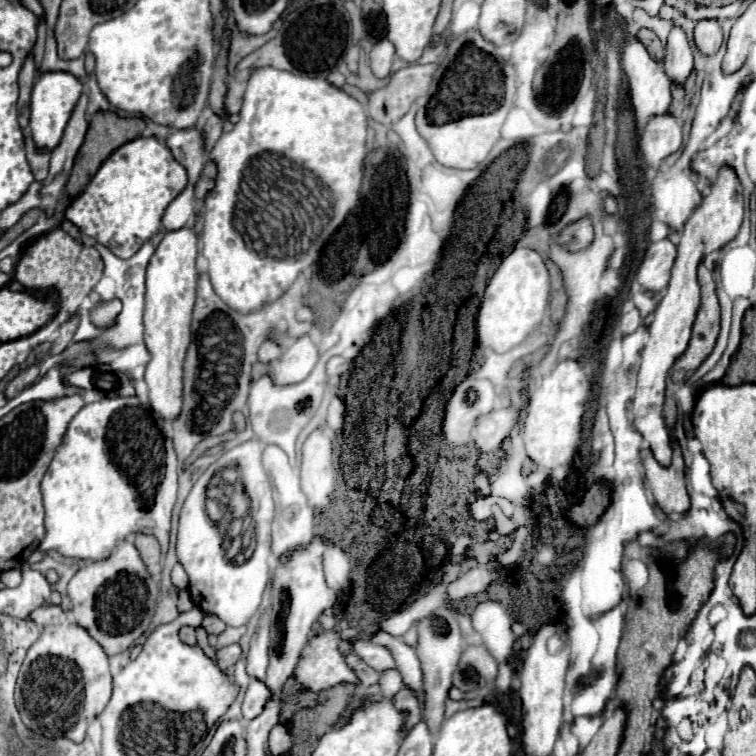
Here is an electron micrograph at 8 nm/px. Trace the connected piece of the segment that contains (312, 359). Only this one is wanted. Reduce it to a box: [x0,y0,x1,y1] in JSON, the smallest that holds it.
[274,338,318,384]

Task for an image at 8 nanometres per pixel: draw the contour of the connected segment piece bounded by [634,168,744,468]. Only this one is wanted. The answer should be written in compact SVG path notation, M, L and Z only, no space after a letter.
M722 168L716 184L712 184L712 192L702 200L702 204L692 212L688 218L680 242L678 242L678 258L672 270L672 280L666 294L662 296L656 312L652 314L652 322L648 326L648 342L640 354L640 370L638 370L638 388L634 396L634 406L640 406L646 410L644 416L634 418L636 430L642 434L642 438L648 442L656 462L660 466L670 466L672 462L672 428L666 424L662 408L664 408L664 392L666 392L666 378L672 368L672 364L684 354L690 342L692 324L700 306L700 282L698 282L698 266L700 262L712 254L714 250L724 248L728 242L732 242L740 230L744 218L744 206L742 206L742 186L736 178L736 174L730 168Z

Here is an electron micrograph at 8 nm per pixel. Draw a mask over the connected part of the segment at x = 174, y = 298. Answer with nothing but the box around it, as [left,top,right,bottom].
[144,228,198,422]

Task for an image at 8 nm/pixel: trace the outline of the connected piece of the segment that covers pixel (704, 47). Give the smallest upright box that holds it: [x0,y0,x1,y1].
[694,20,722,54]

